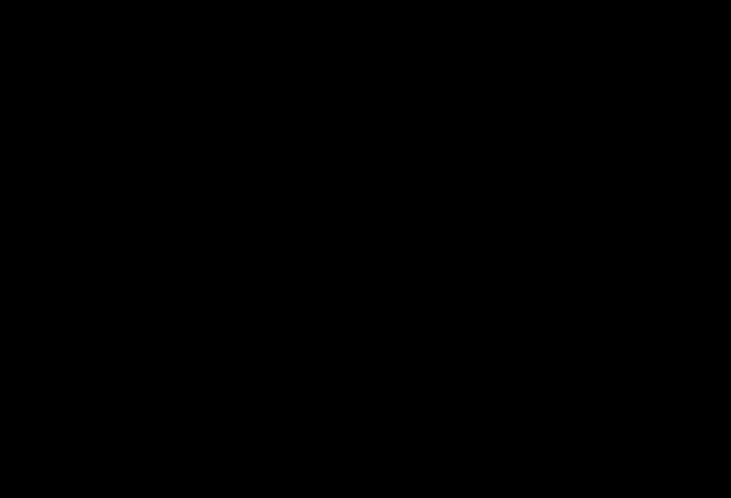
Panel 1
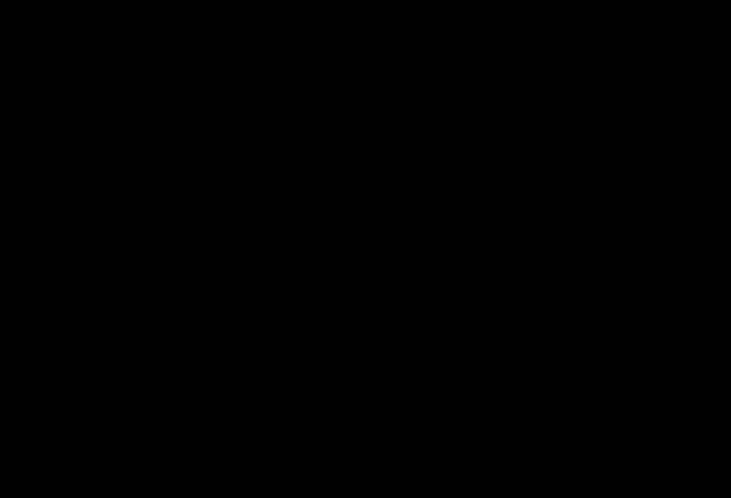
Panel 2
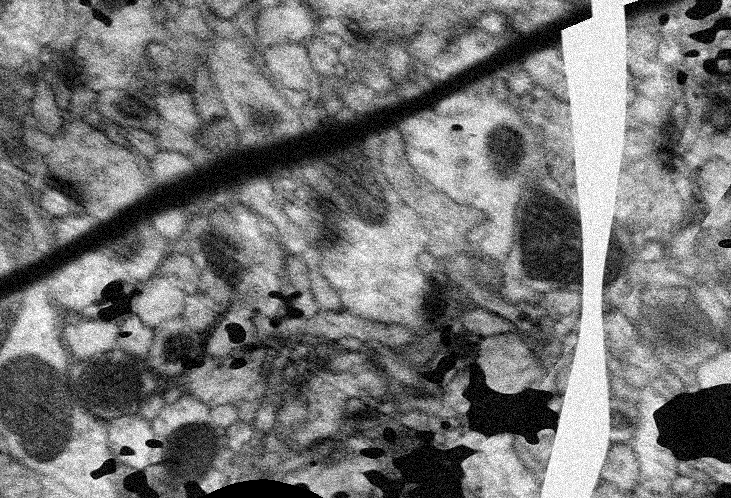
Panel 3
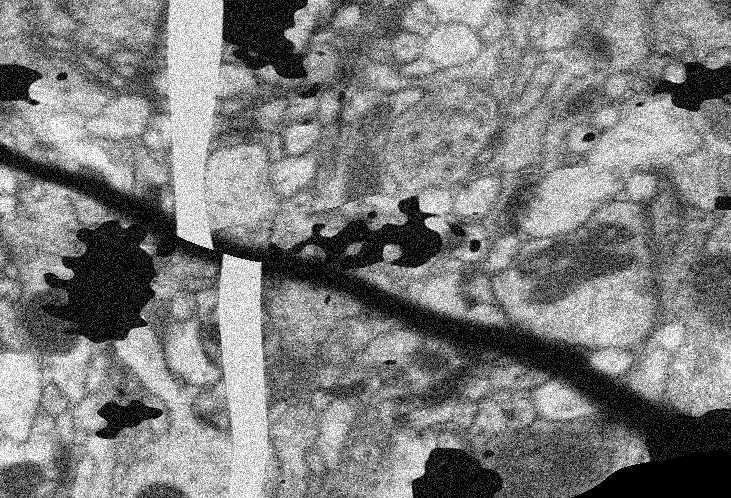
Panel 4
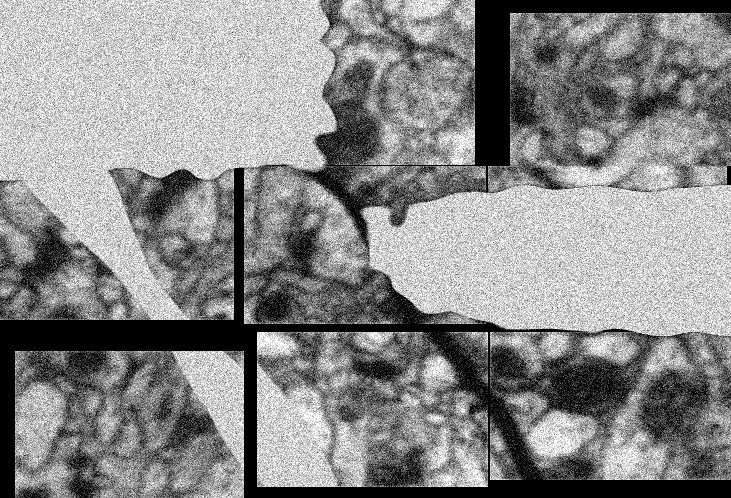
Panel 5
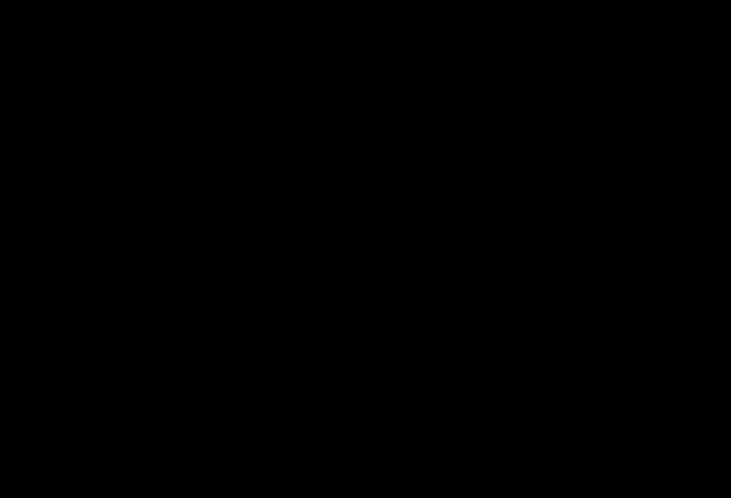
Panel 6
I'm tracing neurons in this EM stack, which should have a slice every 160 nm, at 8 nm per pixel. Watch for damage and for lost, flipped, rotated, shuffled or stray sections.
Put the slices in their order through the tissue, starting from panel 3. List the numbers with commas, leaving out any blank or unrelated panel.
3, 5, 4

